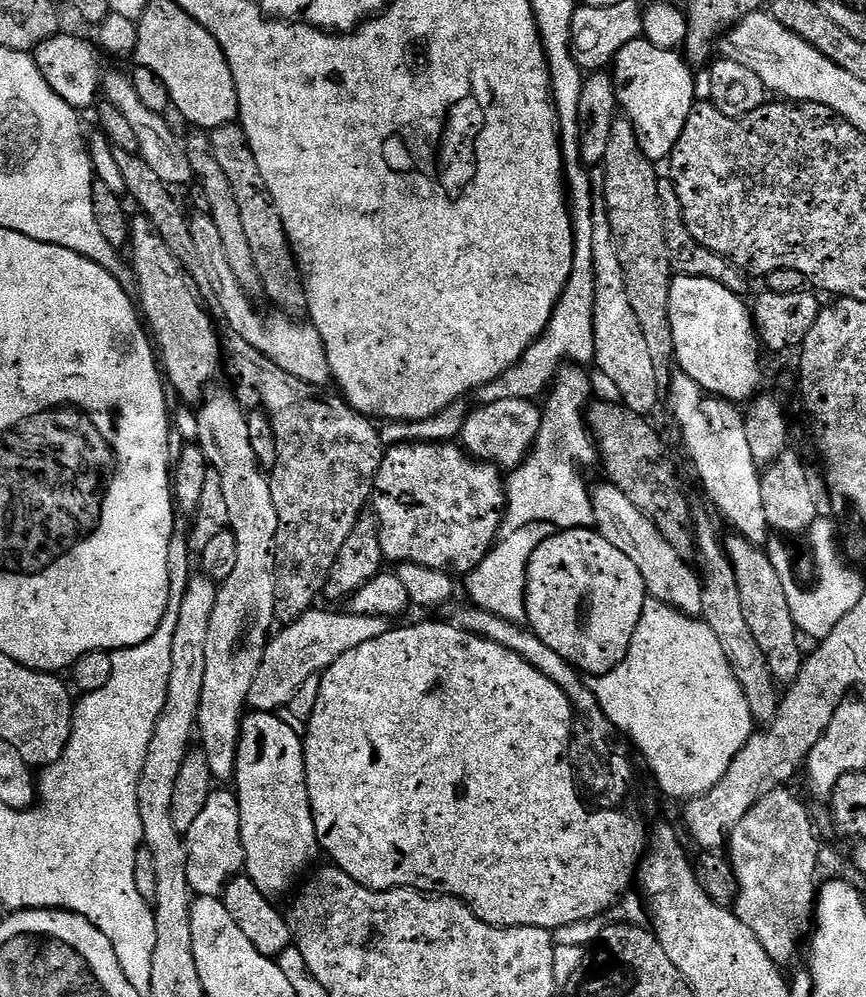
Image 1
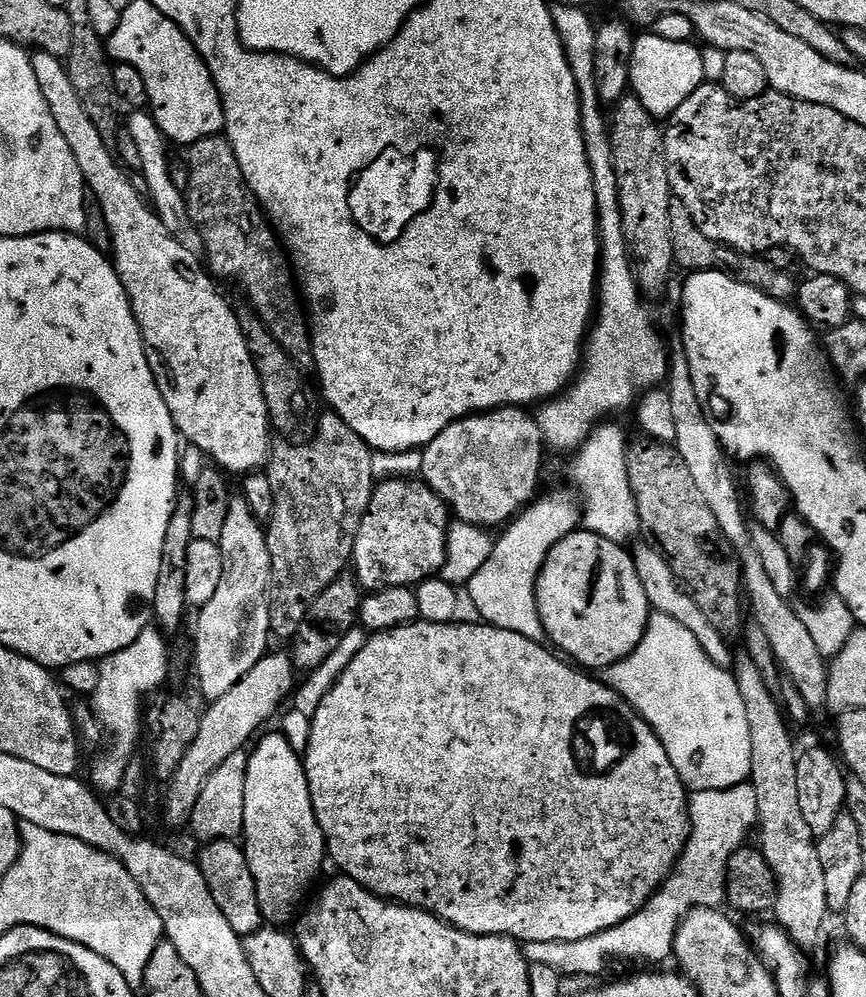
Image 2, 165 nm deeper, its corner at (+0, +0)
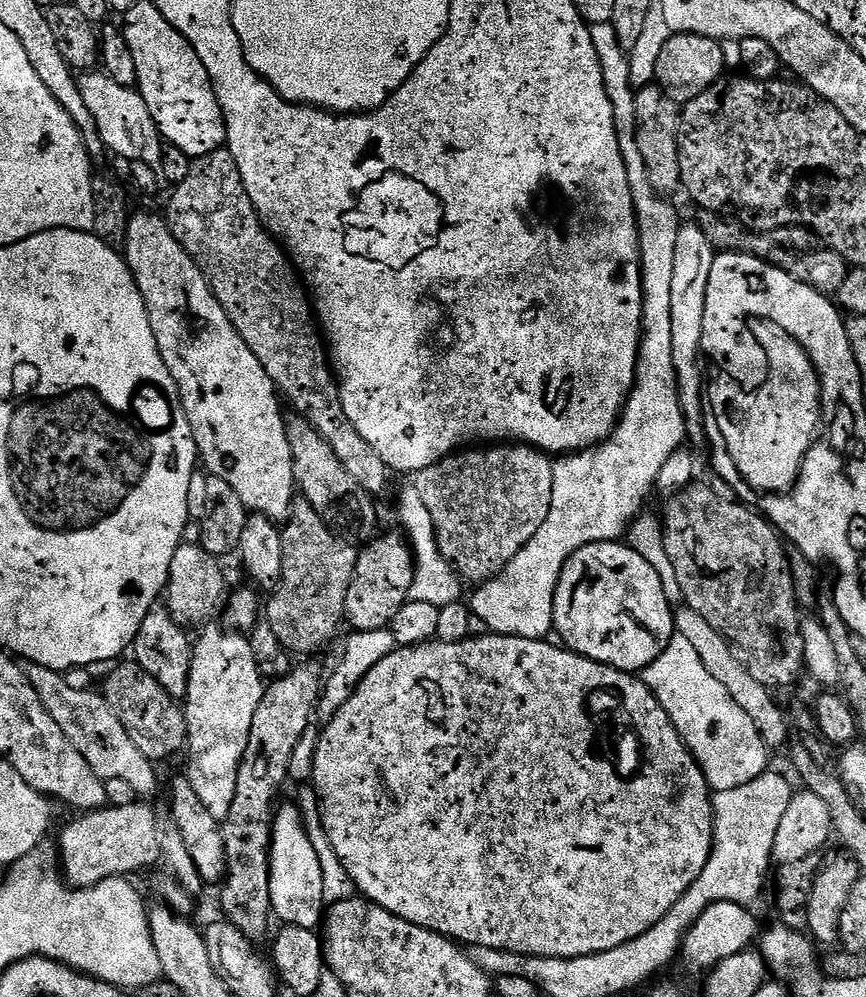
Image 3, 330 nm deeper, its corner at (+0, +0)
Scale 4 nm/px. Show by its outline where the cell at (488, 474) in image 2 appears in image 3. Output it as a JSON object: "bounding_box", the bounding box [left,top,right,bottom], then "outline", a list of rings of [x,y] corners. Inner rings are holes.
{"bounding_box":[414,442,554,586],"outline":[[[504,442],[499,446],[457,450],[445,460],[415,473],[414,483],[418,494],[422,494],[422,506],[426,506],[430,518],[434,518],[438,550],[442,550],[461,580],[472,586],[492,580],[512,561],[514,554],[538,534],[542,522],[546,522],[546,514],[550,514],[550,502],[554,498],[553,463],[549,453],[530,444]]]}

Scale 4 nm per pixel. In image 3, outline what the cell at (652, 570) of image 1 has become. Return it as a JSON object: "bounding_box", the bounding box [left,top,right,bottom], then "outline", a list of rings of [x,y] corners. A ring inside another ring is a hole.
{"bounding_box":[674,606,789,750],"outline":[[[680,606],[675,609],[674,615],[678,635],[691,642],[695,652],[698,653],[698,658],[702,658],[702,666],[706,666],[706,671],[721,686],[726,686],[726,694],[730,694],[730,698],[734,698],[734,702],[738,702],[738,706],[742,706],[742,710],[746,710],[746,714],[750,714],[764,745],[770,750],[782,747],[788,740],[789,717],[786,712],[786,717],[784,717],[779,702],[772,697],[775,696],[773,689],[762,686],[762,682],[756,681],[750,675],[750,670],[746,670],[746,666],[742,666],[742,662],[738,662],[734,650],[726,642],[726,638],[722,638],[722,634],[718,634],[718,630],[714,630],[714,626],[710,626],[710,622],[706,622],[706,618],[702,618],[702,614],[698,614],[690,607]]]}

